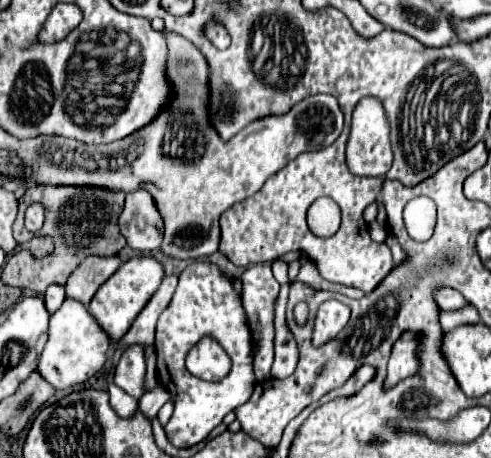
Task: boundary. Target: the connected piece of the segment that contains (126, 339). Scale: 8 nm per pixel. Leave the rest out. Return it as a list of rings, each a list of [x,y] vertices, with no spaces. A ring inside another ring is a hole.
[[[176,275],[164,277],[164,283],[160,285],[160,289],[152,295],[152,299],[146,303],[146,307],[140,311],[140,315],[132,323],[130,331],[122,337],[120,343],[114,345],[114,349],[118,349],[120,345],[134,345],[134,343],[136,345],[152,345],[154,343],[156,321],[158,321],[160,313],[166,309],[166,305],[170,303],[178,281],[179,277]]]

